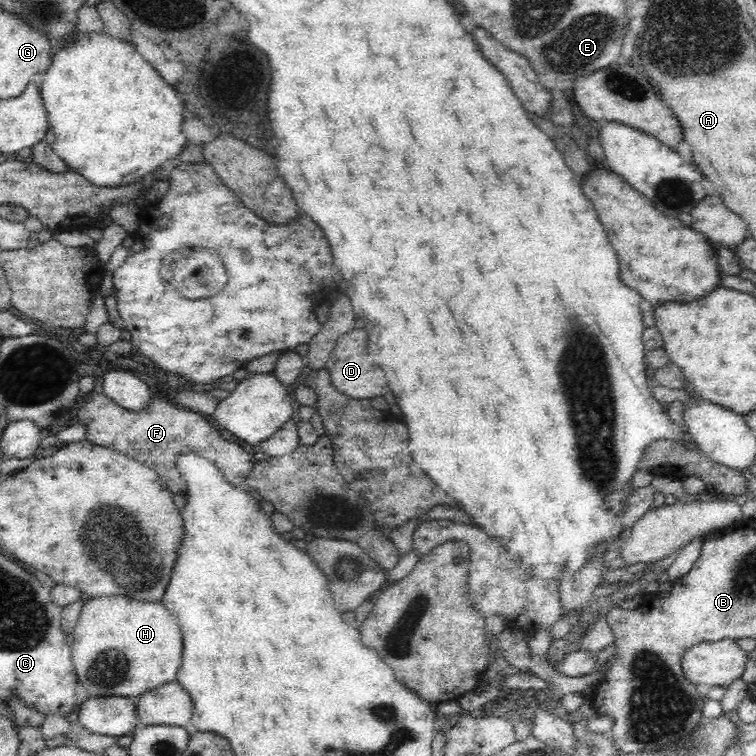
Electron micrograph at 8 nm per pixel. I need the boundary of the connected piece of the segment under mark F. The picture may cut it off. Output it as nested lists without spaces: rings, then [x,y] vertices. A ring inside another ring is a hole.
[[[94,394],[84,402],[84,406],[78,408],[76,420],[78,424],[84,424],[88,428],[88,441],[123,452],[131,459],[154,469],[172,495],[187,496],[185,479],[179,474],[175,464],[177,458],[186,452],[206,457],[210,463],[216,465],[218,471],[222,471],[228,483],[240,488],[256,462],[253,454],[244,451],[241,445],[224,439],[220,431],[214,429],[201,413],[179,409],[158,398],[143,411],[130,412],[118,406],[108,396]]]

